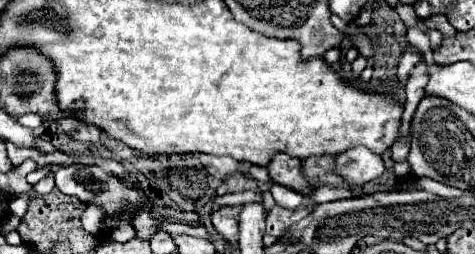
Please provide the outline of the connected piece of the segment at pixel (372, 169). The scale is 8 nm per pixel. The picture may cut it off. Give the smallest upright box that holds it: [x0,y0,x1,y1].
[335,146,383,186]

